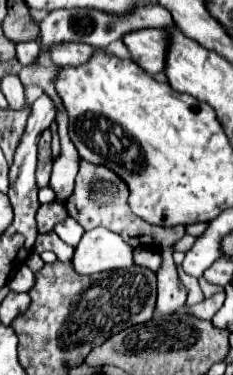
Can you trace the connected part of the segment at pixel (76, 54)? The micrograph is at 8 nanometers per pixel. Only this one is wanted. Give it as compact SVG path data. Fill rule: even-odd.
M60 43L50 49L50 57L58 67L78 67L84 65L94 55L94 47L88 47L84 43Z

